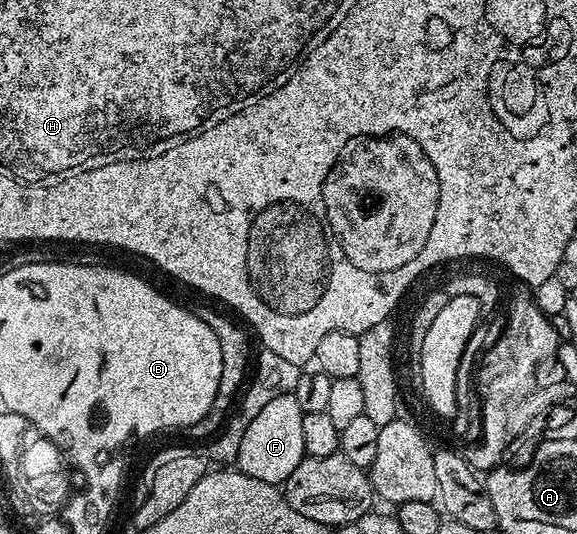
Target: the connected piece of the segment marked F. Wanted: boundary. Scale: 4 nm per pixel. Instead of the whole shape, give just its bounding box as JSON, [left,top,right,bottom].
[237,394,306,485]

